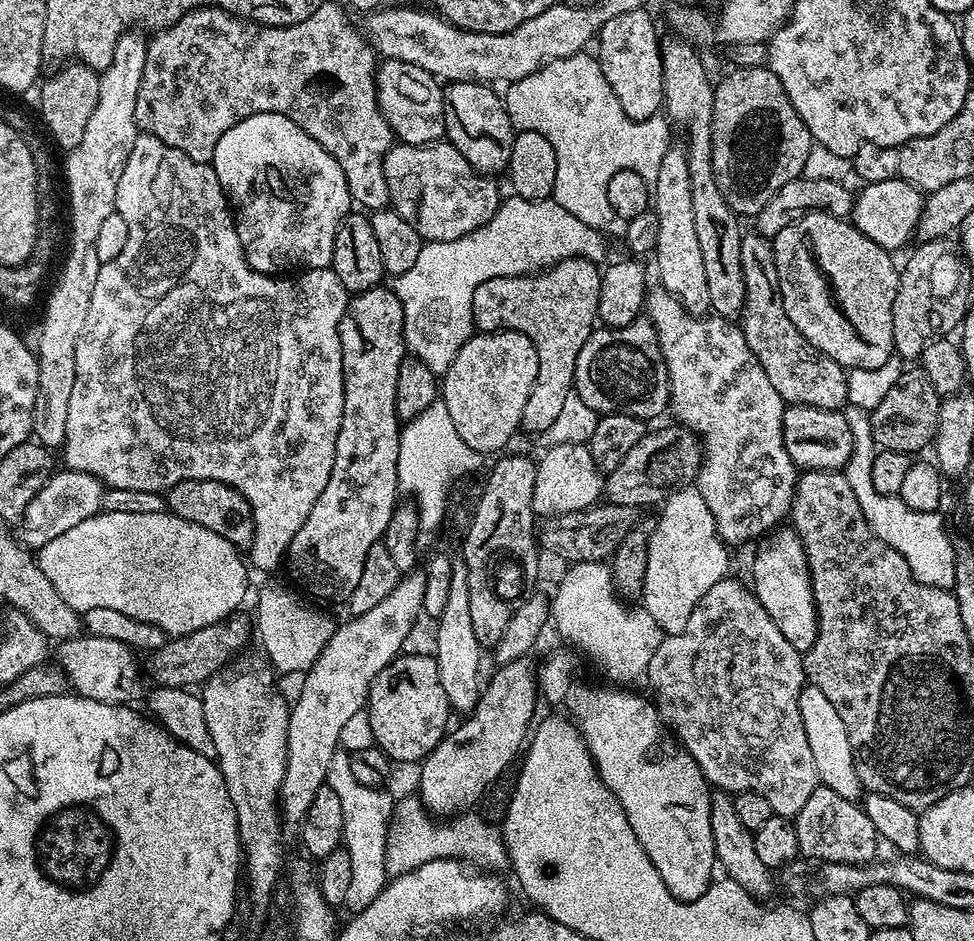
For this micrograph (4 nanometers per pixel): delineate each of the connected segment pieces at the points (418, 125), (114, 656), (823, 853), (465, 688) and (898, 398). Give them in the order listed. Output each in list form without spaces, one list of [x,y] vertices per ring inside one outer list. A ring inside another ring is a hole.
[[[381,59],[376,70],[376,97],[382,118],[402,144],[434,144],[444,136],[444,93],[441,81],[422,66]]]
[[[81,634],[73,640],[63,641],[57,648],[60,649],[57,652],[55,649],[54,656],[60,659],[58,667],[75,695],[85,696],[94,702],[126,705],[131,705],[136,702],[132,700],[145,695],[142,664],[136,661],[137,653],[129,645],[114,638]]]
[[[818,786],[806,806],[794,817],[800,856],[826,864],[870,864],[877,859],[878,837],[874,822],[857,801],[842,798],[834,790]]]
[[[456,558],[452,561],[452,574],[450,576],[450,595],[446,598],[446,607],[435,621],[436,624],[436,665],[438,678],[442,678],[442,690],[446,690],[446,698],[453,713],[467,714],[474,710],[482,691],[482,676],[480,680],[480,655],[482,649],[478,638],[474,638],[474,626],[470,622],[470,582],[463,559]]]
[[[912,366],[904,370],[882,402],[870,411],[870,430],[877,449],[920,454],[916,452],[922,451],[927,444],[929,447],[936,439],[941,399],[930,378],[926,378],[923,368]]]

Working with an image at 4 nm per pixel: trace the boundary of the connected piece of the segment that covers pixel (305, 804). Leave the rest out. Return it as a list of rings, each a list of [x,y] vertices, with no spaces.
[[[413,570],[401,575],[400,581],[394,590],[374,610],[366,610],[366,614],[352,616],[345,624],[341,623],[332,633],[330,642],[318,654],[314,666],[303,673],[304,685],[296,696],[296,704],[291,705],[288,713],[288,761],[284,771],[284,781],[280,787],[280,814],[285,825],[303,824],[310,805],[314,803],[314,794],[318,794],[320,788],[325,787],[328,771],[330,770],[330,758],[341,747],[339,734],[342,726],[349,721],[349,717],[366,708],[368,691],[372,688],[374,678],[378,678],[380,671],[397,656],[401,655],[404,643],[412,632],[412,623],[424,611],[424,595],[426,594],[426,578],[424,572]]]

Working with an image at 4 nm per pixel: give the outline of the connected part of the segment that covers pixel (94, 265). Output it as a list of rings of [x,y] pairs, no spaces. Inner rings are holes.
[[[124,30],[120,37],[115,37],[112,46],[112,57],[105,63],[100,72],[100,81],[98,82],[98,106],[94,106],[94,114],[90,114],[90,122],[86,126],[86,131],[82,134],[82,142],[78,142],[78,146],[74,146],[67,153],[68,161],[64,164],[64,176],[68,179],[68,208],[66,204],[66,212],[70,217],[72,215],[72,228],[66,232],[66,248],[68,246],[68,257],[64,260],[64,269],[60,272],[60,277],[56,280],[56,285],[52,288],[52,293],[48,296],[48,305],[44,308],[44,321],[40,324],[40,337],[37,338],[36,344],[34,340],[34,351],[36,353],[36,361],[38,362],[38,398],[34,402],[34,414],[32,415],[32,436],[39,443],[43,444],[49,450],[56,450],[61,447],[66,438],[66,417],[70,411],[70,394],[74,390],[74,350],[78,346],[78,338],[82,334],[82,326],[86,322],[86,313],[90,310],[90,294],[94,294],[94,282],[98,278],[98,270],[101,264],[98,262],[97,239],[102,222],[108,217],[111,212],[116,210],[116,191],[118,190],[118,178],[122,178],[122,166],[126,166],[126,158],[130,158],[130,150],[134,148],[134,142],[138,135],[136,119],[134,118],[134,102],[138,102],[138,86],[142,86],[142,70],[146,70],[146,54],[148,53],[149,37],[140,30]]]

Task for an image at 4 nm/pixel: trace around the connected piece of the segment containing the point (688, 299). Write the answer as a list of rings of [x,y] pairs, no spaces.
[[[669,146],[662,158],[662,167],[658,172],[658,182],[652,188],[652,204],[658,218],[658,242],[654,259],[656,272],[660,275],[659,285],[672,296],[680,299],[680,305],[693,314],[704,314],[709,311],[710,290],[706,286],[706,269],[702,262],[702,245],[698,243],[697,227],[694,226],[694,201],[690,195],[690,166],[688,153],[683,147]]]

